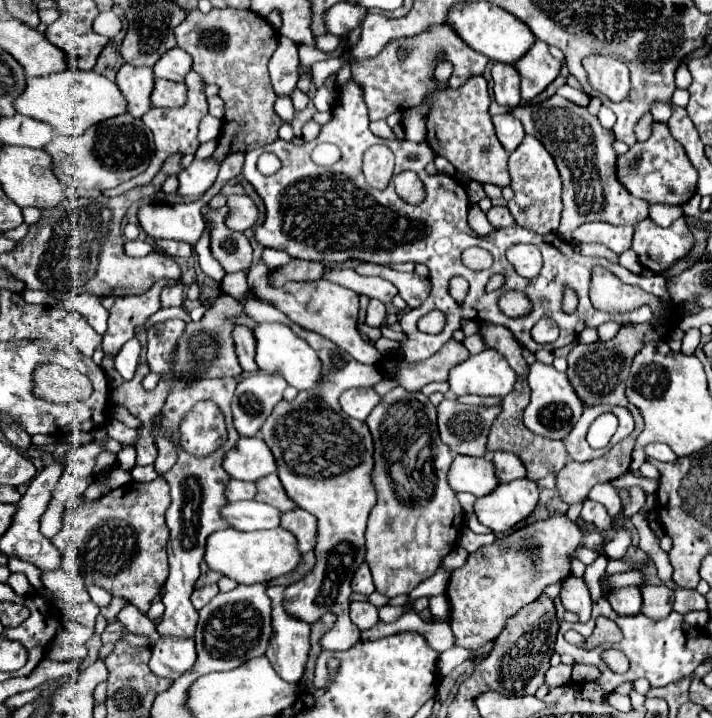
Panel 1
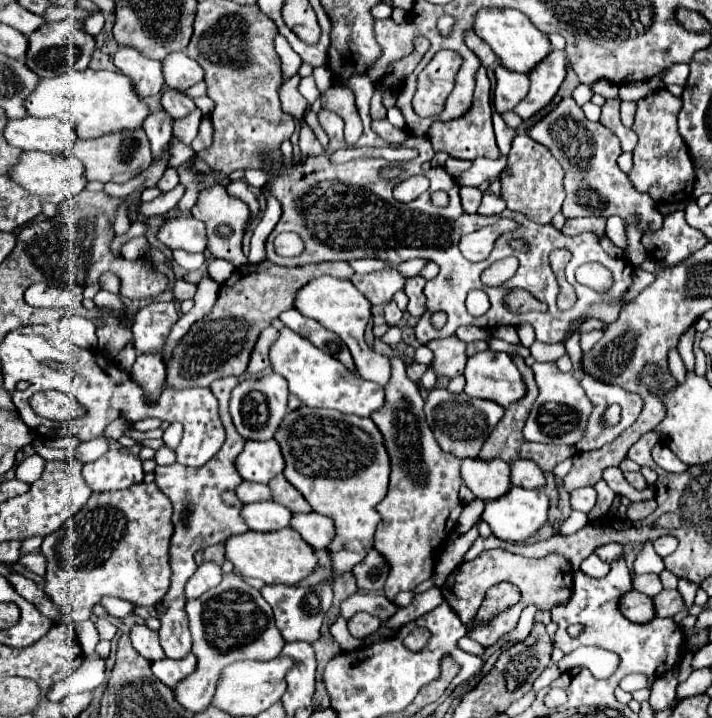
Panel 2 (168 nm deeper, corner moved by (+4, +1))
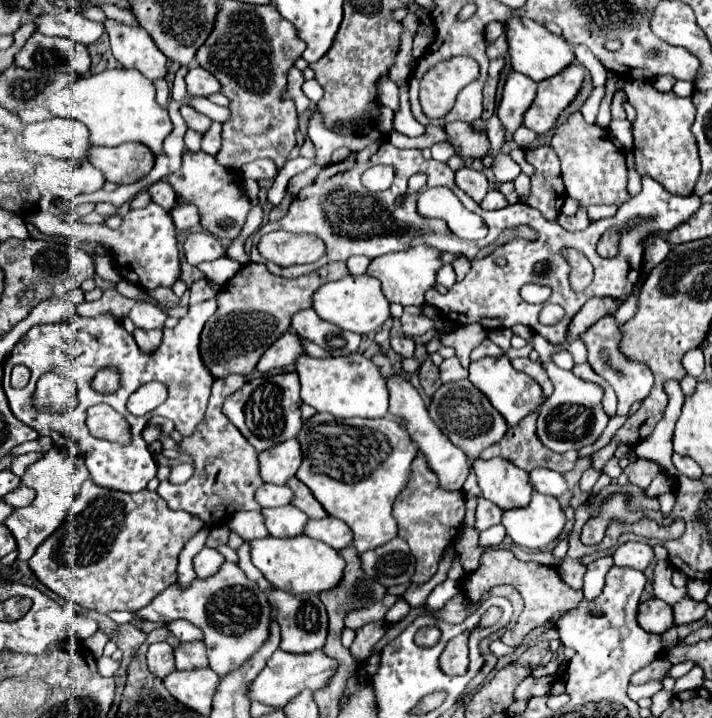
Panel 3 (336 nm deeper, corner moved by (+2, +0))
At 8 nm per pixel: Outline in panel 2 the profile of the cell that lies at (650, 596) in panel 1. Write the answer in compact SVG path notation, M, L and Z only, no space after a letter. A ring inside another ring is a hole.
M661 591L653 597L653 605L657 617L673 617L677 611L683 609L683 599L679 591Z

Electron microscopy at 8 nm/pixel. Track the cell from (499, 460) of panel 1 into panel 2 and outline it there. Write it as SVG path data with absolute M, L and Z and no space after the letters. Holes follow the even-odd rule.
M519 459L509 463L511 469L511 485L523 487L523 489L537 489L545 485L545 477L541 473L541 469L537 467L537 463L529 461L529 459Z

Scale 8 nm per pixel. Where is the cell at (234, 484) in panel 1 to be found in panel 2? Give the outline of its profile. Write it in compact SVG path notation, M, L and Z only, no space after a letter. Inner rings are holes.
M243 481L239 487L237 487L237 497L243 501L243 503L255 503L255 501L267 501L271 495L269 487L267 485L261 485L261 483L251 483L251 481Z

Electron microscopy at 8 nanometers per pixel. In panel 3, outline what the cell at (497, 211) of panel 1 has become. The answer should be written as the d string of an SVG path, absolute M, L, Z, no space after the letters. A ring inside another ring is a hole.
M493 188L493 190L487 192L487 196L481 200L479 206L481 206L483 210L499 210L499 208L507 206L507 200L505 200L505 196L503 196L497 188Z

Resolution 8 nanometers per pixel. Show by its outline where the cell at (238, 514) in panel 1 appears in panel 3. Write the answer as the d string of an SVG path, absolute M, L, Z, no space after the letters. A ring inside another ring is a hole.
M293 504L281 508L263 508L263 516L269 534L275 538L291 538L303 534L309 520L309 516Z

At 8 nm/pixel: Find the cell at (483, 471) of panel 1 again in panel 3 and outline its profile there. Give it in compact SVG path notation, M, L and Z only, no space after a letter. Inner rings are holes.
M491 458L475 460L473 472L477 474L481 496L497 504L501 510L525 508L531 502L533 488L529 474L509 460Z

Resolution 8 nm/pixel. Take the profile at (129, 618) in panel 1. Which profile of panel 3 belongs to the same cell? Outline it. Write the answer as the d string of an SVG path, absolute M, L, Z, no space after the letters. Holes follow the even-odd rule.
M155 642L149 646L147 652L147 662L149 662L149 670L155 676L161 676L161 680L175 670L175 662L173 662L173 648L167 642Z

